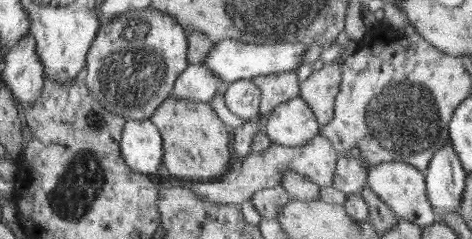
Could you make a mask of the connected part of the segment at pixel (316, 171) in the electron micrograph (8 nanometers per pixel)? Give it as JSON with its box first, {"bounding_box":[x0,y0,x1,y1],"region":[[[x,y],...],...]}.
{"bounding_box":[185,135,340,203],"region":[[[316,135],[310,144],[303,147],[283,147],[272,143],[267,151],[257,154],[251,153],[242,159],[235,159],[229,173],[214,181],[191,181],[185,187],[201,195],[201,199],[209,199],[213,203],[235,203],[250,201],[257,191],[275,186],[283,185],[285,174],[294,171],[305,175],[309,180],[319,187],[335,185],[337,175],[337,164],[340,153],[331,139],[325,135]]]}

